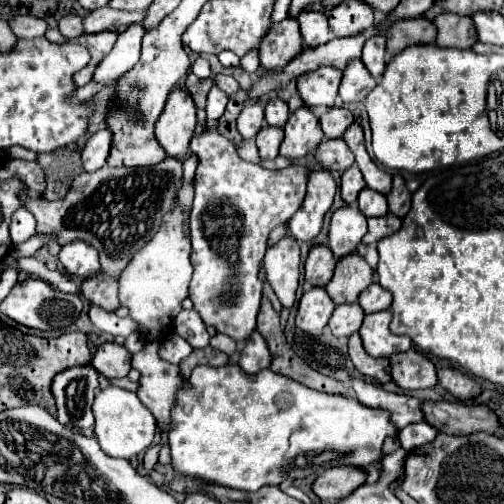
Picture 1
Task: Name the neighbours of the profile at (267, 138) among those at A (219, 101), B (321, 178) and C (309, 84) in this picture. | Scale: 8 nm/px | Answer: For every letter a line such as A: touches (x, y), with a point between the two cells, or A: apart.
A: apart
B: apart
C: apart

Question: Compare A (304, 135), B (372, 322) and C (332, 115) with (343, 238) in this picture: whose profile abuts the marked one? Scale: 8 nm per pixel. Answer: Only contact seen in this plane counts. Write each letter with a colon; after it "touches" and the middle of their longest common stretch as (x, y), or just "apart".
A: apart
B: apart
C: apart

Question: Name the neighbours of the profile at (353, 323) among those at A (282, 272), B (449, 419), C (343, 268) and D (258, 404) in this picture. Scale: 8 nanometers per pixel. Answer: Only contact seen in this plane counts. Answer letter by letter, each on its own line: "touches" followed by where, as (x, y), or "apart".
A: apart
B: apart
C: touches (346, 303)
D: apart

